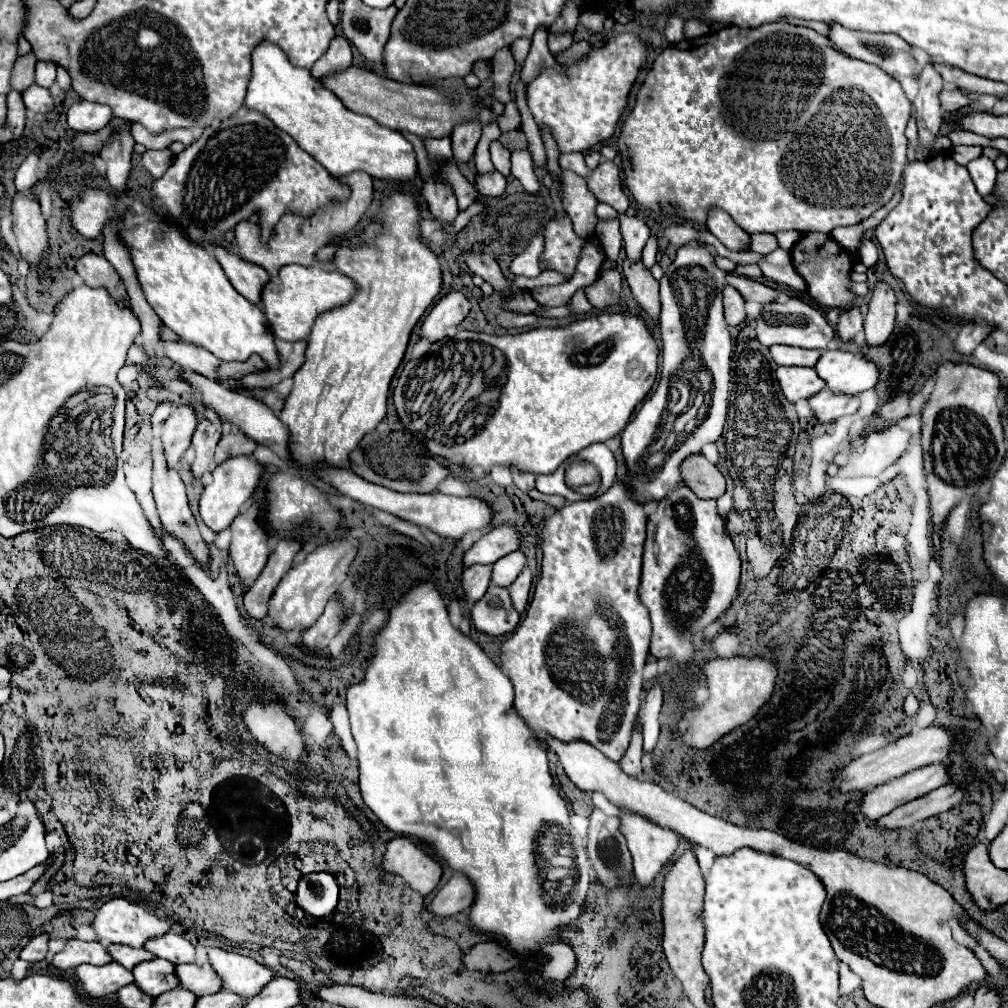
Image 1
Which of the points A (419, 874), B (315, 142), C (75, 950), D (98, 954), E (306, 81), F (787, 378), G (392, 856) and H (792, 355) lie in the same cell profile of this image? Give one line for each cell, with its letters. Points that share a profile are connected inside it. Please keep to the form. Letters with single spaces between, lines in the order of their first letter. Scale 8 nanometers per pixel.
A G
B E
C D
F
H

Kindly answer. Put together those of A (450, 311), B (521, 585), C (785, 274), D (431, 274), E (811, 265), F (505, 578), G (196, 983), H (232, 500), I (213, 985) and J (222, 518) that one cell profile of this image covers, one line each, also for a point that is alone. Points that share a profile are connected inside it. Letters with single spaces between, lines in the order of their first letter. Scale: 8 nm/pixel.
A
B
C
D
E
F
G I
H J

